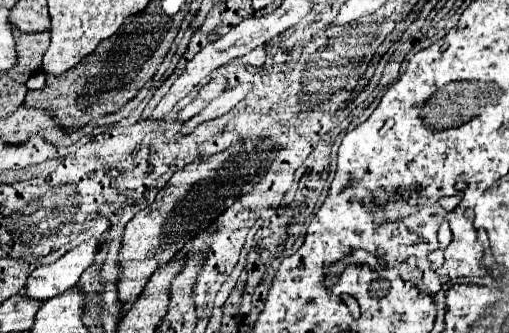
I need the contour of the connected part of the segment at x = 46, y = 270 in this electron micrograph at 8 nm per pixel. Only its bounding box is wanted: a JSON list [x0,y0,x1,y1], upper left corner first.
[25,238,101,300]

